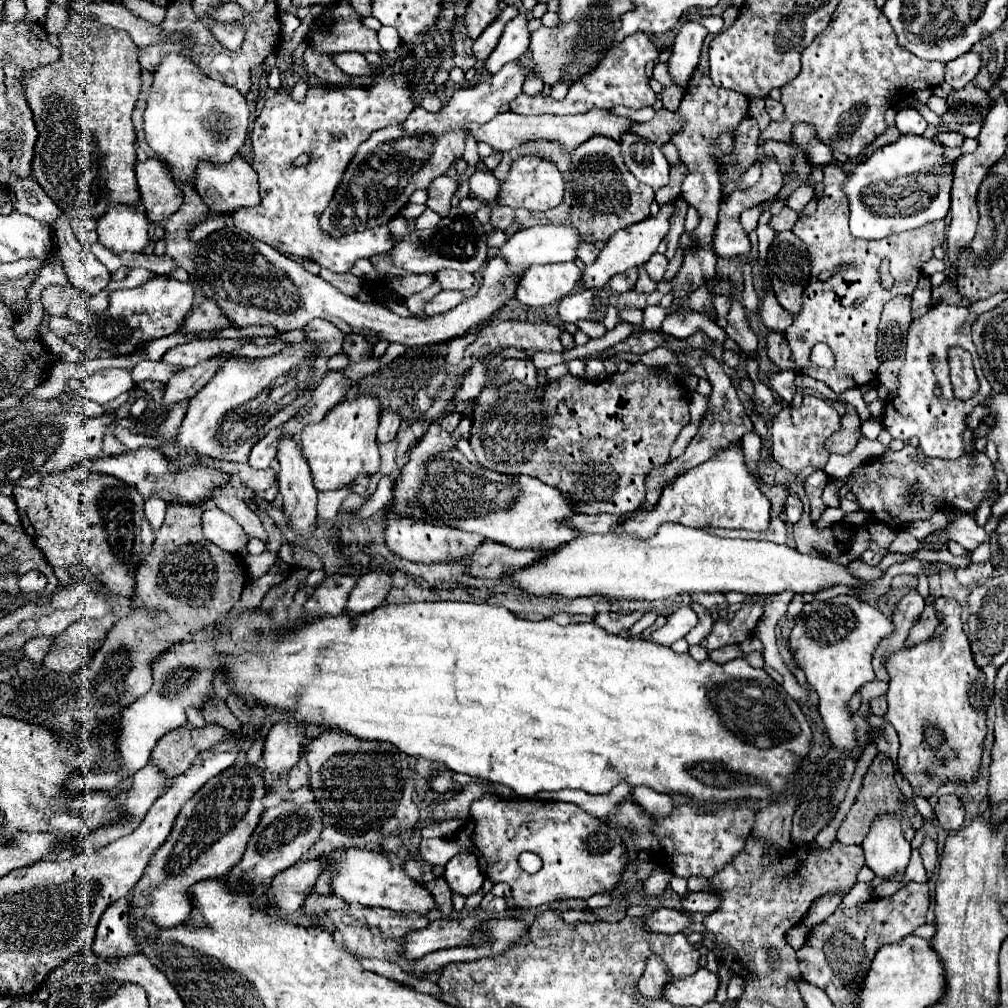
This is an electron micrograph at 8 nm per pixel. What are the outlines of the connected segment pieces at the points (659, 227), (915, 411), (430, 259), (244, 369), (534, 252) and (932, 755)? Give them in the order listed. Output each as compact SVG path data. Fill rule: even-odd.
M673 202L671 204L661 204L661 210L659 210L657 216L649 216L649 218L645 218L645 220L625 228L625 230L615 232L609 238L609 242L605 244L605 248L601 250L601 256L591 266L585 268L583 278L581 278L583 286L585 288L603 288L615 274L625 272L625 270L629 270L633 266L645 264L657 252L657 246L661 244L661 240L667 236L669 222L671 222L673 214L675 214L675 204Z
M933 304L927 314L913 320L907 332L907 350L905 362L899 370L899 386L895 390L893 400L885 402L881 424L891 434L891 438L899 438L905 444L917 446L925 456L955 460L965 454L963 432L967 430L965 418L973 412L977 404L983 404L993 394L989 382L981 372L981 364L975 352L975 344L971 340L971 324L969 324L969 308L955 304ZM961 346L973 354L975 372L981 382L981 390L973 400L961 402L953 396L949 382L949 362L947 348ZM935 386L941 388L941 396L933 394Z
M451 206L449 216L439 222L433 230L415 230L407 232L405 218L395 216L389 222L389 228L397 240L395 248L389 252L395 266L405 268L409 272L421 274L421 272L439 272L443 268L463 270L463 272L477 272L487 262L487 232L483 230L483 224L475 218L471 212L463 212L459 206Z
M311 320L305 328L307 342L287 344L283 352L271 358L259 358L247 364L225 362L217 372L191 400L177 432L175 444L183 454L211 456L217 460L247 462L249 450L261 436L269 430L285 424L293 418L301 406L307 404L313 388L321 384L327 374L325 362L329 356L343 350L343 338L335 324L323 320ZM295 360L295 372L293 372ZM291 366L291 372L287 370Z
M533 226L533 228L515 232L515 236L511 236L501 246L501 254L505 256L511 270L521 272L533 264L553 264L553 262L577 260L577 248L581 242L585 242L583 236L579 234L577 228L571 228L571 226Z
M937 598L935 610L947 628L939 638L931 638L913 648L903 648L889 656L889 710L885 718L899 734L899 772L909 780L913 794L931 798L947 782L973 782L979 774L983 742L987 736L987 708L991 704L985 692L985 674L975 666L969 640L963 632L961 606L953 598ZM925 726L941 732L941 746L933 750L925 736Z

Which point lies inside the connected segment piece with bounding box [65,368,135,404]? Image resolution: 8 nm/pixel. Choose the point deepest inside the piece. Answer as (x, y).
(104, 386)

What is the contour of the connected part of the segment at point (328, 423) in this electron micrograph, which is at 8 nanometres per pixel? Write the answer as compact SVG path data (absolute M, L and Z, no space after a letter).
M361 396L337 404L325 420L305 426L301 434L301 452L311 468L313 486L319 492L339 490L351 486L357 476L373 476L379 472L379 448L375 432L379 424L379 400Z

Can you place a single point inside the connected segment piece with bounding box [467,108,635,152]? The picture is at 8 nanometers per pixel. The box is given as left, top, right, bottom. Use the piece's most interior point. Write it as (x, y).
(506, 131)

